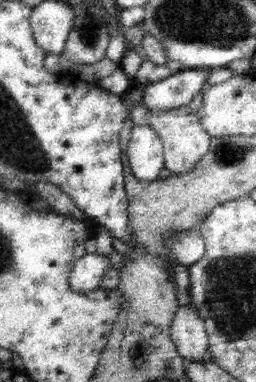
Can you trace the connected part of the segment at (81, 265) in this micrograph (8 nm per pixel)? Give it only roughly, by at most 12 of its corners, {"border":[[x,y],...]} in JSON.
{"border":[[107,256],[75,259],[69,285],[76,293],[98,289],[111,263]]}

